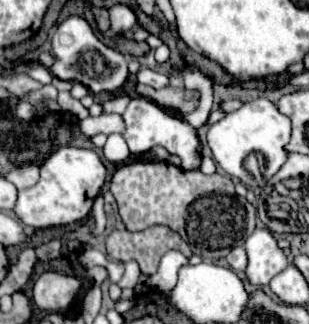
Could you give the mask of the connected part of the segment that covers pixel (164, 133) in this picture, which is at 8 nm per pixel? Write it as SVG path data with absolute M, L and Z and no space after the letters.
M134 98L130 102L130 106L124 112L124 122L126 122L126 132L124 138L128 142L128 148L132 154L142 154L148 152L152 146L164 146L170 154L180 158L180 166L184 170L198 170L200 168L200 138L196 128L192 128L188 122L184 122L182 118L166 112L164 108L160 108L156 102L148 100L148 98Z

